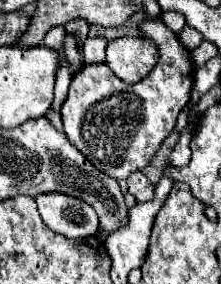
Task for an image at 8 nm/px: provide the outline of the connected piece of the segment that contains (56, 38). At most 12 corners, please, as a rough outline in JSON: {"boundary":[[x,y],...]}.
{"boundary":[[54,27],[46,33],[44,45],[62,51],[64,27]]}

